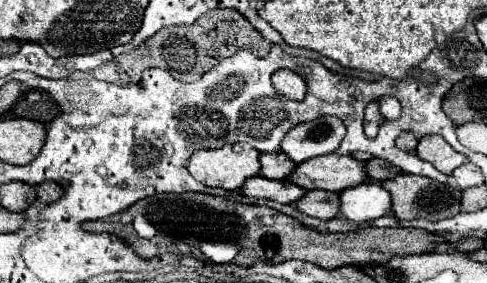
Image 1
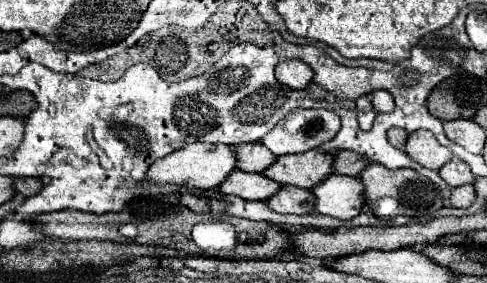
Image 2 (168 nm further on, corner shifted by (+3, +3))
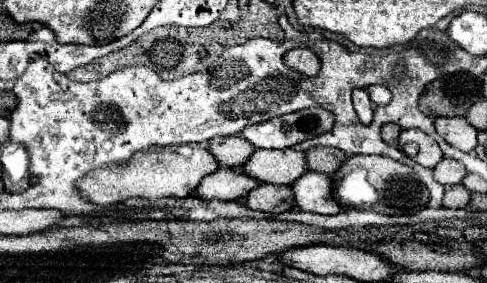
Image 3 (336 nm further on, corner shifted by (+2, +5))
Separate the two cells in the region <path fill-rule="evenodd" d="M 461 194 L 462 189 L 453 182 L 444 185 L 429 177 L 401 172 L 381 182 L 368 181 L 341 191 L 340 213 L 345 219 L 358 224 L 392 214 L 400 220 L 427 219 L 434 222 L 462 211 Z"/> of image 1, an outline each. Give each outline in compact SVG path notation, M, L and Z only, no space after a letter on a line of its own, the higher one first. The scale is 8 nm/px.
M401 172L395 177L384 179L380 184L388 194L391 194L392 214L400 220L427 219L434 222L448 219L462 211L460 203L462 189L453 182L444 185L429 177Z
M380 182L360 183L339 194L340 213L353 223L371 222L371 220L392 215L391 194L383 189Z

